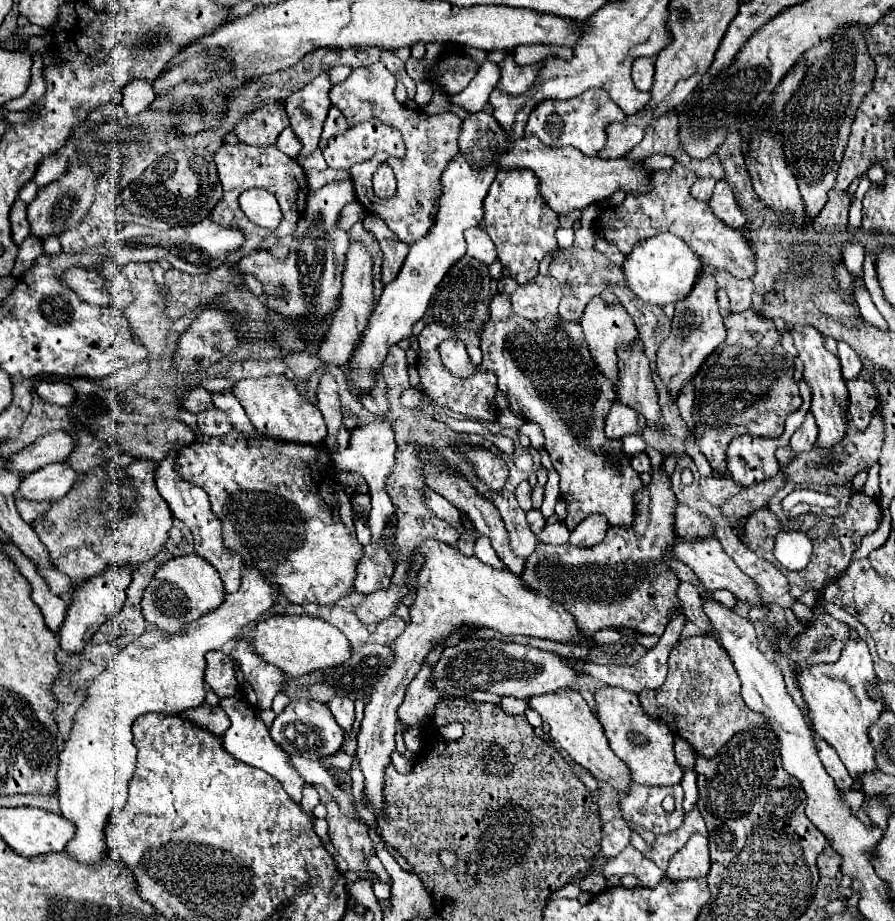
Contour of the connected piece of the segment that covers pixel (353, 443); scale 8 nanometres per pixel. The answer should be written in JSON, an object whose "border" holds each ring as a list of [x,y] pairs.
{"border":[[[376,420],[376,422],[366,424],[364,428],[352,430],[348,448],[332,454],[332,462],[338,470],[358,472],[358,474],[364,476],[364,480],[368,484],[368,494],[372,498],[372,512],[368,516],[368,528],[372,532],[372,538],[370,538],[372,544],[380,544],[382,532],[386,528],[386,520],[394,510],[390,494],[386,490],[386,480],[388,480],[388,476],[392,472],[392,466],[394,466],[394,452],[396,452],[396,444],[394,444],[394,426],[392,426],[392,422]]]}

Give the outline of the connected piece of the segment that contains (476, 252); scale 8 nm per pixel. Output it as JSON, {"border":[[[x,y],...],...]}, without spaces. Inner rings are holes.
{"border":[[[480,226],[466,230],[464,238],[468,244],[468,254],[472,258],[478,258],[484,264],[492,264],[496,260],[496,246]]]}

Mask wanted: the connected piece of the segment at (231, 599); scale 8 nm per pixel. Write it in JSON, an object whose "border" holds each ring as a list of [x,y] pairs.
{"border":[[[248,570],[248,574],[242,578],[240,588],[228,594],[220,608],[192,622],[192,632],[164,634],[164,630],[152,628],[144,632],[140,638],[136,638],[134,642],[130,642],[124,650],[120,650],[120,654],[116,654],[110,660],[106,670],[90,682],[86,690],[86,700],[74,716],[70,738],[64,744],[64,750],[60,754],[60,770],[58,770],[60,812],[66,820],[70,820],[76,826],[76,836],[68,842],[64,850],[68,856],[72,856],[74,860],[82,864],[96,864],[96,862],[104,862],[104,858],[110,854],[106,846],[106,826],[108,826],[110,814],[126,804],[128,786],[130,786],[128,782],[132,780],[132,774],[136,770],[138,750],[132,744],[132,730],[130,730],[134,720],[148,712],[170,716],[170,714],[180,714],[184,710],[200,706],[206,696],[204,656],[212,650],[220,650],[228,640],[236,638],[244,626],[264,616],[272,604],[274,604],[274,586],[264,582],[260,574],[256,574],[256,570]]]}

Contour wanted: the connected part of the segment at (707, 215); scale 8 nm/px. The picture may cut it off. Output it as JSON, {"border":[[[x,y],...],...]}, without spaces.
{"border":[[[674,164],[670,170],[654,170],[650,174],[652,190],[636,196],[628,194],[626,202],[620,204],[620,210],[616,208],[616,216],[620,214],[620,220],[612,228],[618,232],[618,238],[610,238],[610,242],[616,244],[622,254],[628,254],[628,250],[632,250],[638,240],[650,238],[660,232],[670,232],[680,236],[704,266],[724,268],[736,278],[752,278],[756,272],[754,252],[744,234],[740,230],[732,230],[730,226],[724,226],[724,222],[720,222],[720,218],[712,214],[712,208],[706,202],[696,200],[690,194],[690,186],[694,182],[696,174],[680,164]]]}

